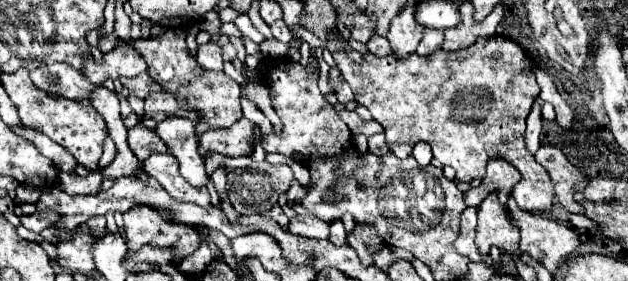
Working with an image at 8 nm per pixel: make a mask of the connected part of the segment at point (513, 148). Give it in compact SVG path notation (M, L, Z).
M334 32L328 34L326 48L350 84L356 104L368 108L372 118L384 126L390 152L398 158L410 156L416 142L426 142L436 160L456 170L460 182L484 178L490 158L502 158L522 174L514 192L518 206L534 214L546 214L552 208L554 184L526 150L522 138L530 106L538 98L540 88L530 58L516 42L494 36L484 40L484 48L470 46L448 54L436 50L430 56L412 54L404 60L396 56L380 58L368 52L360 64L336 42Z

